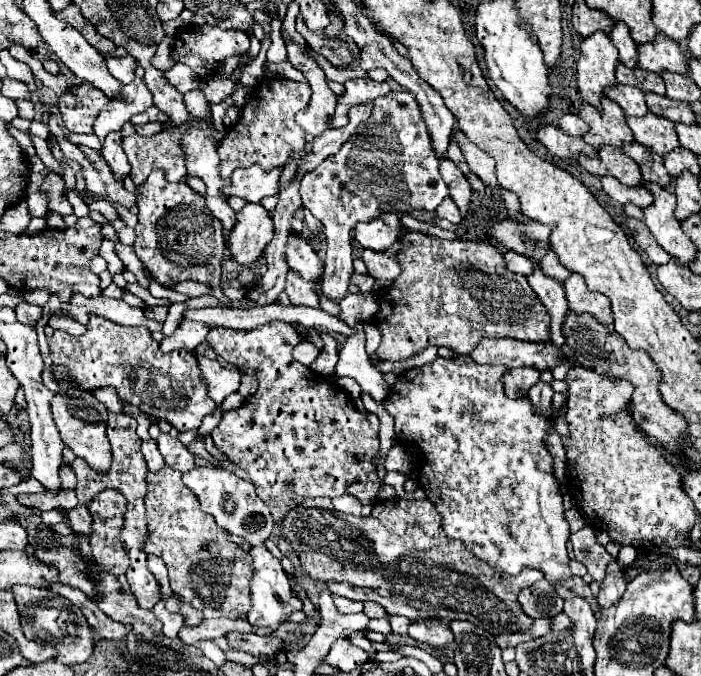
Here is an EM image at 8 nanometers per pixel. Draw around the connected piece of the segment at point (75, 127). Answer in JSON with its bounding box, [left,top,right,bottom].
[58,85,108,133]

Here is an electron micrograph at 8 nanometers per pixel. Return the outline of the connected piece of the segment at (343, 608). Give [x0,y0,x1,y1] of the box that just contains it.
[334,595,362,613]

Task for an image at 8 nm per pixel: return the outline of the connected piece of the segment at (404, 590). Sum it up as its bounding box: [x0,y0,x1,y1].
[280,499,544,635]

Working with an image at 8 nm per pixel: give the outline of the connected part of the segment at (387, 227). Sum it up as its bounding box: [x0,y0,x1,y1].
[354,213,402,253]

